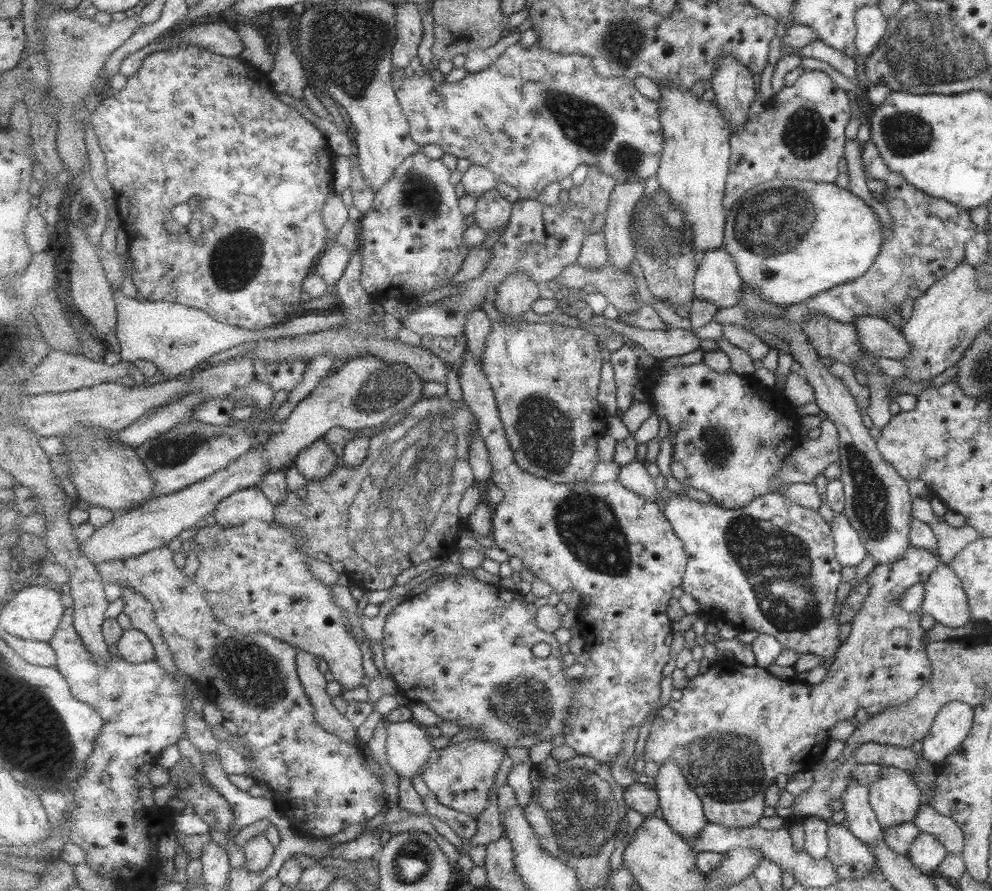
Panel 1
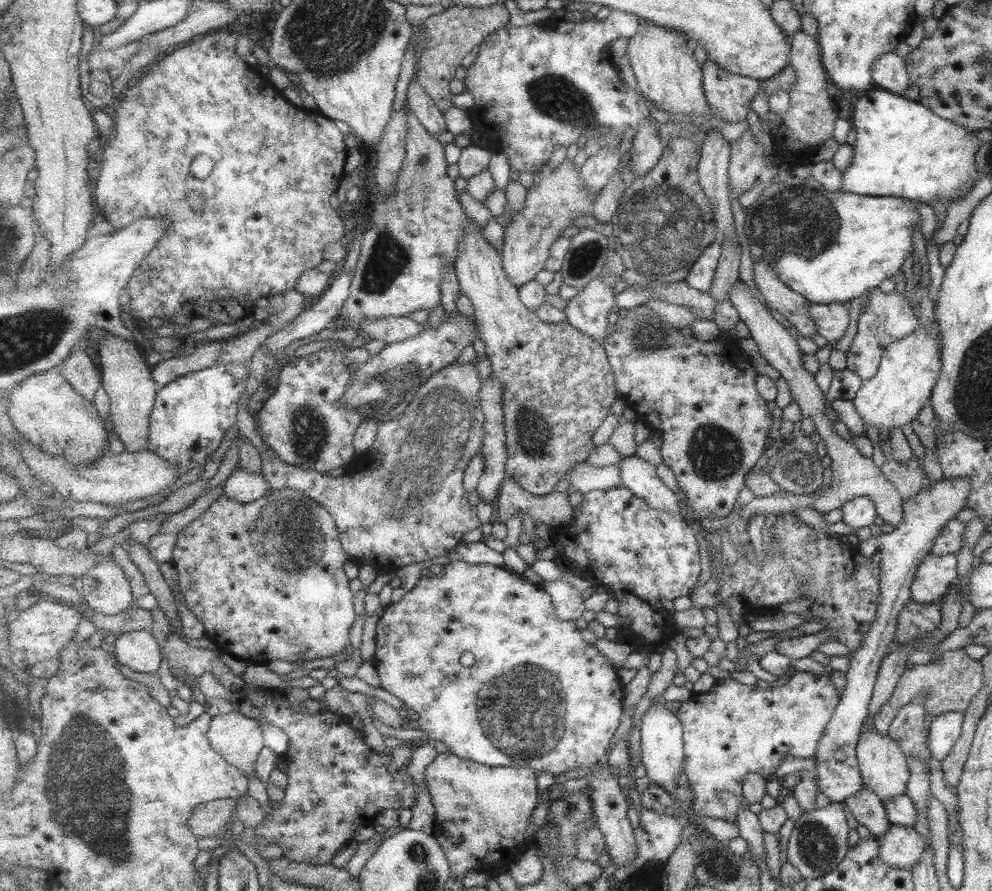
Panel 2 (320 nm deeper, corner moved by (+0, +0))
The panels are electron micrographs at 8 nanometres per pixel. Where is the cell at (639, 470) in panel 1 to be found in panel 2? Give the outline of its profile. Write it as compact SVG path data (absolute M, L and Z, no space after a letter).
M585 461L573 467L566 479L570 481L570 491L577 491L583 496L592 491L623 487L621 464L597 467Z

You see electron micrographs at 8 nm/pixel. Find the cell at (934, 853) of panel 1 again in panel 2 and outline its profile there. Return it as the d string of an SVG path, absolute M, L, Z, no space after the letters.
M889 825L887 830L881 836L875 838L879 841L879 859L885 865L896 869L910 869L920 860L921 853L924 850L924 837L912 826Z

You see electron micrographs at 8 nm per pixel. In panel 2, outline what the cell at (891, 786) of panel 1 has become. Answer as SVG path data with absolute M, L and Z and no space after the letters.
M865 729L860 733L855 751L860 776L863 778L865 787L870 788L881 801L905 795L905 783L907 782L909 773L906 757L895 741L892 741L888 735L880 734L874 729Z

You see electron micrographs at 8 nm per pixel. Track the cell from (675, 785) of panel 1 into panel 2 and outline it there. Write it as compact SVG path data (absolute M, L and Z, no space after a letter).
M660 700L659 705L649 707L642 716L641 731L641 760L646 768L646 774L651 782L662 786L667 792L676 791L676 778L683 775L685 764L684 727L676 712L671 712L668 703Z

